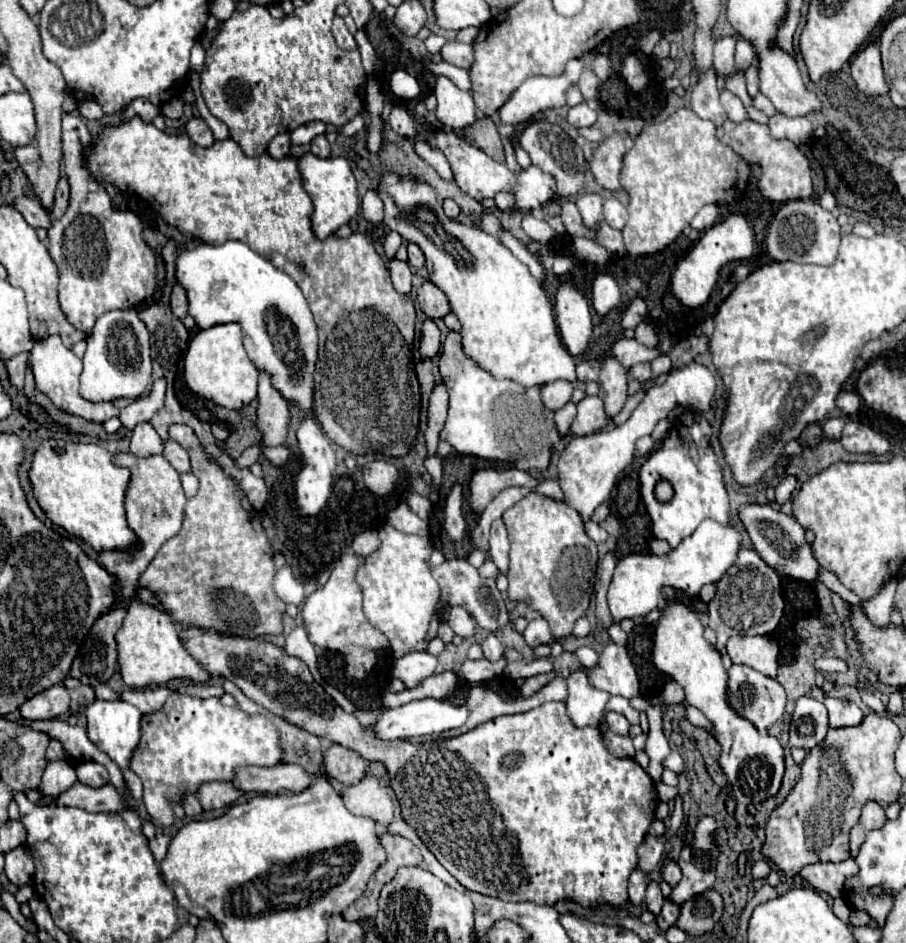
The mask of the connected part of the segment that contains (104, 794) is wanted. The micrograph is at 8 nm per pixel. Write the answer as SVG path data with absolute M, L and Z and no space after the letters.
M75 782L69 790L55 798L55 806L77 806L89 812L119 812L123 810L123 798L107 784L105 788L89 788L87 784Z

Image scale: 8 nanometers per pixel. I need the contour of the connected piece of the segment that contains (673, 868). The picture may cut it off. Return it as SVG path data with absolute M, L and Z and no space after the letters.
M669 862L663 866L663 880L669 884L669 886L675 886L679 880L681 880L681 870L677 866L677 862Z

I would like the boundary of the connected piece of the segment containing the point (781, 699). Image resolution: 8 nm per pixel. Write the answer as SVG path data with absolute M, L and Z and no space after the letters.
M733 664L729 668L729 702L733 704L733 708L737 708L737 712L741 712L741 716L751 720L759 730L767 730L783 716L787 696L777 680L759 674L751 666Z

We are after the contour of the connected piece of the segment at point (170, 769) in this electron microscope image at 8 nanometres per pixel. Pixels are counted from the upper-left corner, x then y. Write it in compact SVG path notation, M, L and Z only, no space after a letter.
M173 690L161 710L141 718L141 742L133 752L129 768L143 782L147 812L165 828L175 820L171 804L181 804L203 782L233 780L239 766L277 766L281 762L279 730L267 716L249 716L239 708L223 706L219 698L203 700Z

